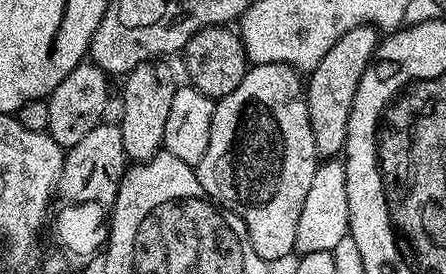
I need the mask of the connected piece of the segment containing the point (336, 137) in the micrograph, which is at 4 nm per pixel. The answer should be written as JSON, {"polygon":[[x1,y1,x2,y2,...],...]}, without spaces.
{"polygon":[[367,25,348,29,324,58,309,72,305,80,306,104,308,105,308,121,312,125,312,141,316,143,316,153,323,160,333,159,346,146,348,137,348,117,352,113,352,101,356,97,356,89,360,85,360,77,364,77,364,69,374,58,380,32,377,26]]}

